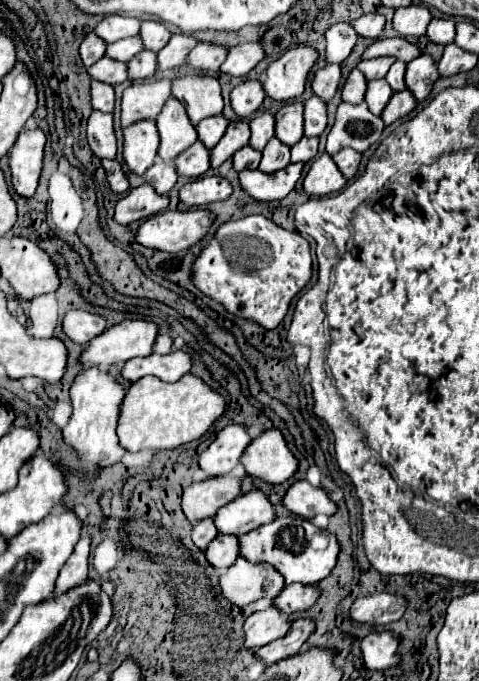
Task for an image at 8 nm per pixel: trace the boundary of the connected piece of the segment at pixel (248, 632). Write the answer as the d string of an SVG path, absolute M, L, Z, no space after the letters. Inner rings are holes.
M273 604L267 610L255 612L245 620L245 648L259 648L265 646L281 636L291 628L289 616L277 612Z

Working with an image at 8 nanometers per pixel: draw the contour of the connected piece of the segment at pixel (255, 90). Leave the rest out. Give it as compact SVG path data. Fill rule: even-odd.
M247 80L231 92L231 106L241 118L251 116L263 104L263 100L265 92L261 92L261 80Z

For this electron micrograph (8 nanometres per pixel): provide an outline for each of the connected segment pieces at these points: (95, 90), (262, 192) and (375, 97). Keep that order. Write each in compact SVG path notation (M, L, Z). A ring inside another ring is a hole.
M99 80L91 82L91 104L95 110L113 112L115 110L115 88L111 84L101 84Z
M289 164L283 170L277 170L273 174L265 174L261 170L245 170L239 174L243 190L253 196L255 200L281 200L285 198L297 184L301 176L303 164Z
M371 80L365 102L369 104L369 110L379 116L385 110L385 104L389 104L391 96L393 96L393 90L385 80Z

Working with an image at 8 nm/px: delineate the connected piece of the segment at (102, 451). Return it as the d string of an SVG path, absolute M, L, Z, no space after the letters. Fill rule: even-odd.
M89 366L75 376L75 382L71 386L73 416L63 428L63 438L79 452L81 466L89 472L89 476L95 476L97 466L111 466L127 454L117 440L117 416L121 412L123 396L123 384L119 384L109 372L103 372L97 366Z

